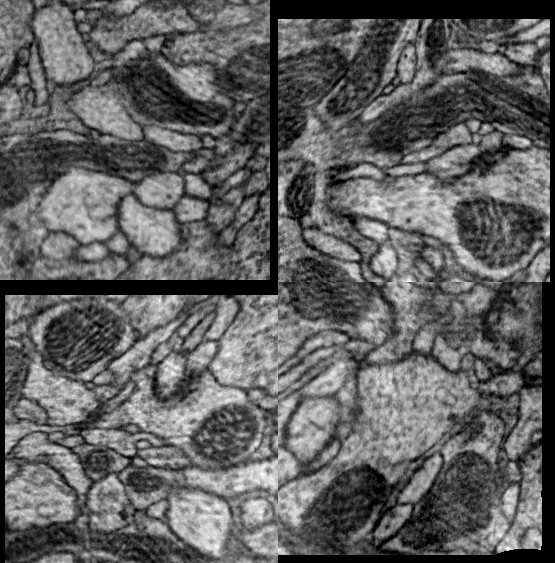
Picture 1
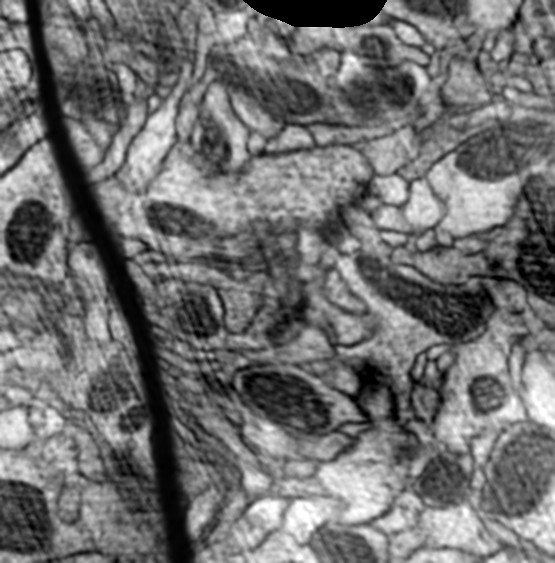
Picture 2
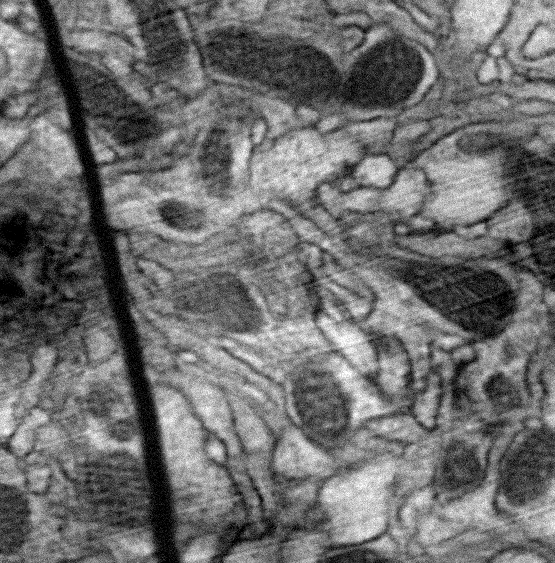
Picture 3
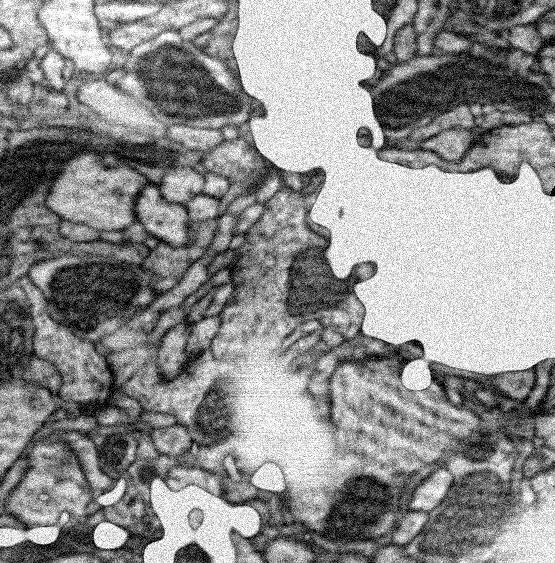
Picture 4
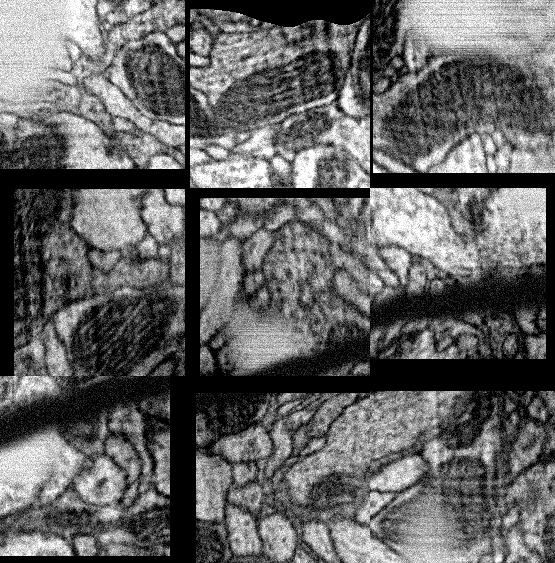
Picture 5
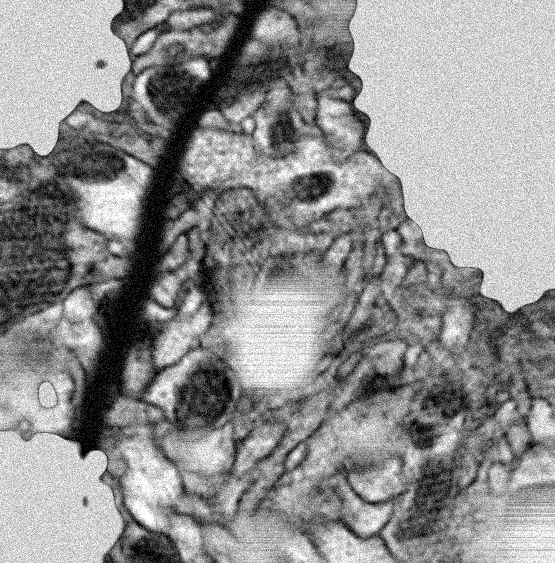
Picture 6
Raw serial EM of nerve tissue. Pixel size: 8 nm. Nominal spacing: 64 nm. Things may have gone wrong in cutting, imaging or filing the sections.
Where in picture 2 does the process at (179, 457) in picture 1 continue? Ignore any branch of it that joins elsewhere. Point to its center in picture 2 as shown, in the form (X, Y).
(314, 448)

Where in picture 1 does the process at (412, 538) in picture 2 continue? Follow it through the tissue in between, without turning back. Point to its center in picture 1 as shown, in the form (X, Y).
(109, 507)

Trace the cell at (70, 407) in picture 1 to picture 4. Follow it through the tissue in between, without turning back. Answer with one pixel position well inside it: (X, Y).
(87, 378)

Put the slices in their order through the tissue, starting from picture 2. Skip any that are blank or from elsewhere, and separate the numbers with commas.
2, 6, 3, 5, 4, 1

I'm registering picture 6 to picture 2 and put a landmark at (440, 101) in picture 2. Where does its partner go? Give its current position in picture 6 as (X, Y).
(129, 109)

